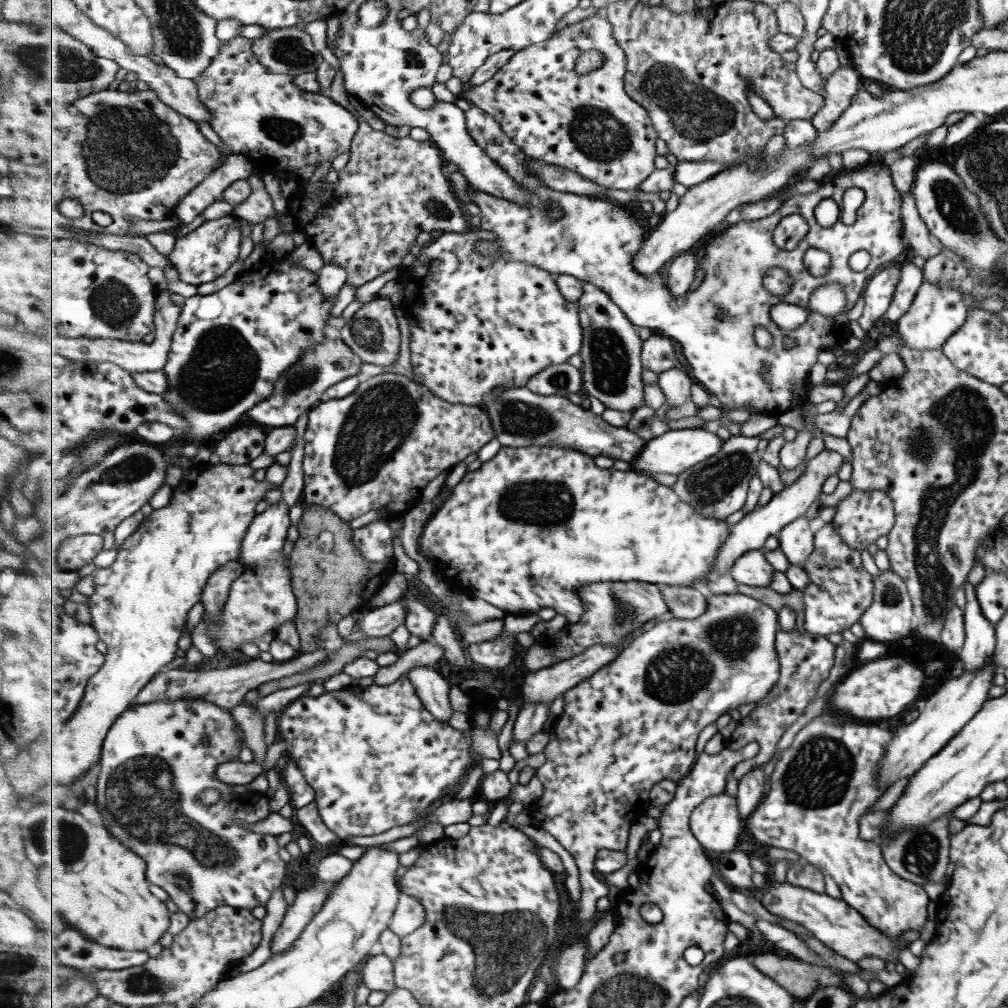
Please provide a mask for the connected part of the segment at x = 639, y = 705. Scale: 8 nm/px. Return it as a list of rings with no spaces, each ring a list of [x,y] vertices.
[[[707,592],[707,597],[709,598],[709,609],[700,618],[686,620],[674,617],[662,620],[658,624],[652,624],[645,631],[642,631],[642,636],[633,638],[631,645],[627,644],[627,649],[622,651],[622,654],[616,658],[612,665],[606,665],[594,676],[587,678],[581,685],[572,688],[565,694],[565,711],[558,718],[556,730],[552,732],[551,743],[546,748],[547,762],[539,768],[538,777],[544,784],[545,789],[544,794],[534,804],[533,825],[552,834],[574,856],[578,864],[582,882],[579,924],[586,936],[590,934],[590,926],[586,926],[586,924],[594,923],[594,920],[596,920],[601,897],[600,892],[603,892],[603,887],[593,880],[593,872],[596,872],[598,855],[601,850],[610,849],[626,852],[628,842],[630,842],[630,832],[632,832],[634,824],[638,824],[638,820],[645,816],[652,806],[650,792],[654,790],[654,784],[658,784],[662,780],[673,780],[678,784],[684,781],[692,772],[694,766],[697,765],[699,754],[696,752],[696,748],[698,748],[700,734],[710,724],[718,722],[724,714],[734,712],[736,708],[740,708],[744,704],[762,703],[773,693],[774,687],[781,681],[782,665],[777,649],[777,636],[782,629],[780,613],[773,606],[742,594],[714,595]]]

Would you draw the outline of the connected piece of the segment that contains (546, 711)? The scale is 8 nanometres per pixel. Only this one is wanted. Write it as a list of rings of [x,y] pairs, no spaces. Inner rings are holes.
[[[530,703],[524,706],[515,723],[513,742],[524,742],[527,746],[534,736],[542,733],[550,718],[552,703]]]

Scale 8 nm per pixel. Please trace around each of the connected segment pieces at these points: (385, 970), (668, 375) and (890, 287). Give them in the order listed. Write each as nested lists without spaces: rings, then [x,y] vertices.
[[[386,953],[369,957],[364,967],[364,982],[371,990],[393,993],[399,987],[395,960]]]
[[[678,368],[660,374],[659,387],[669,402],[669,406],[680,408],[692,400],[694,380]]]
[[[889,264],[870,278],[866,286],[864,310],[858,319],[859,325],[868,330],[883,318],[892,302],[896,285],[900,283],[900,268]]]

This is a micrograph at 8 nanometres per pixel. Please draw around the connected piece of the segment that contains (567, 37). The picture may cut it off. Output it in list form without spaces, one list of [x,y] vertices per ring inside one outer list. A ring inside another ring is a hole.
[[[607,12],[596,14],[588,17],[583,21],[573,23],[559,30],[549,41],[538,43],[537,45],[529,46],[528,49],[518,51],[511,59],[510,62],[498,71],[498,74],[492,80],[476,86],[472,91],[465,94],[466,100],[473,100],[474,104],[481,106],[484,110],[493,114],[505,127],[505,131],[518,143],[525,151],[526,154],[534,158],[546,161],[548,164],[563,166],[578,171],[586,178],[605,186],[605,188],[613,188],[616,190],[637,190],[640,186],[644,185],[646,180],[654,174],[656,168],[656,158],[658,158],[658,137],[660,134],[653,121],[652,113],[634,100],[626,88],[626,75],[628,74],[628,55],[625,48],[620,44],[619,38],[614,34],[613,22],[607,17]],[[591,50],[599,50],[605,54],[605,63],[603,67],[593,70],[588,74],[581,75],[577,71],[579,59],[585,52]]]

